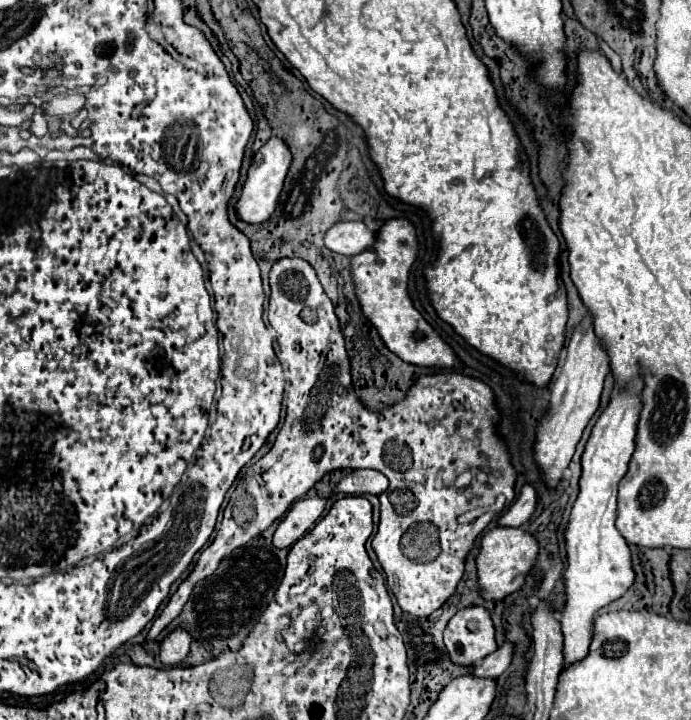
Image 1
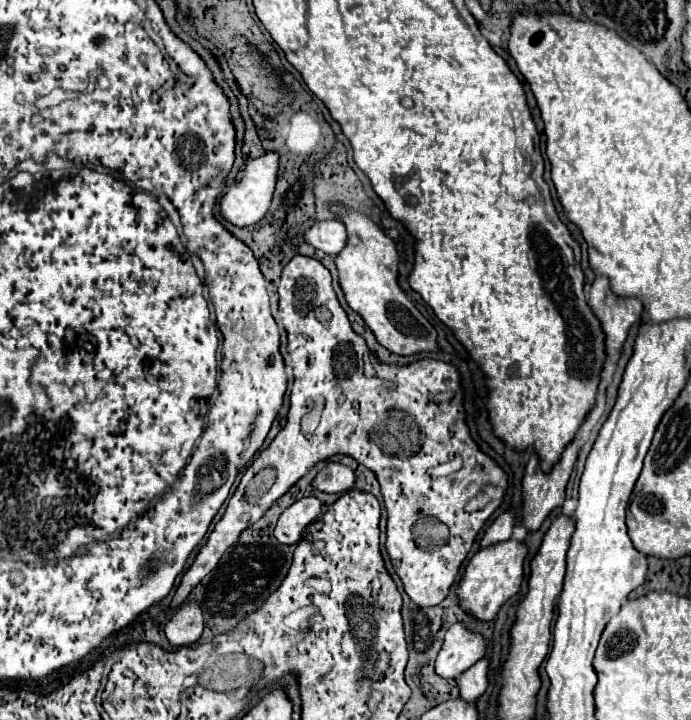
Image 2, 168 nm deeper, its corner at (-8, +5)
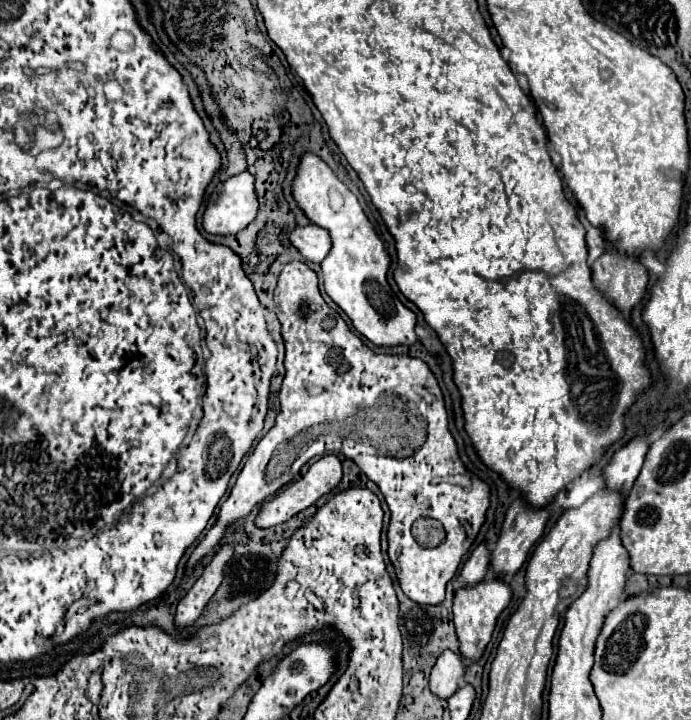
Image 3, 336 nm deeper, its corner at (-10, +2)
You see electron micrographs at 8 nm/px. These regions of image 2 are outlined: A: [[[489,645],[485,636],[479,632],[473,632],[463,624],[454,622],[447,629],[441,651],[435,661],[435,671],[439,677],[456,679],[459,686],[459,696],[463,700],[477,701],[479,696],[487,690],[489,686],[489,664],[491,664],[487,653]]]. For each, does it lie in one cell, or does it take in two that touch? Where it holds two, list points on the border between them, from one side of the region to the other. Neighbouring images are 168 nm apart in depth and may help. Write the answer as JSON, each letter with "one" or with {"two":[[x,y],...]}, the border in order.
{"A":{"two":[[486,656],[481,657],[455,678]]}}

